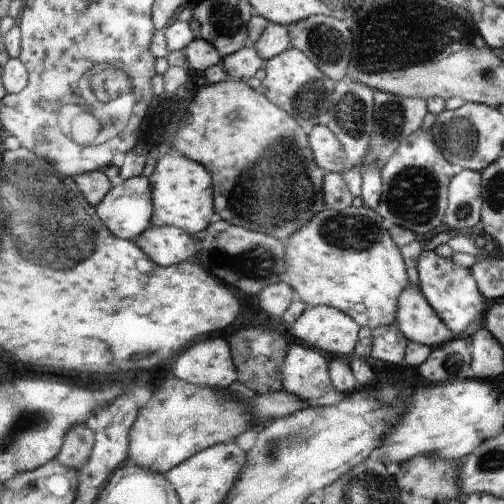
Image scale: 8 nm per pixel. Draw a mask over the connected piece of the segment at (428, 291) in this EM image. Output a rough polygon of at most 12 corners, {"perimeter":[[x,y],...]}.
{"perimeter":[[427,249],[419,288],[457,337],[484,317],[471,269]]}

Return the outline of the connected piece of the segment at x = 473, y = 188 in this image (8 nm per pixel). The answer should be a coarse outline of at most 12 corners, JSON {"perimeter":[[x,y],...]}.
{"perimeter":[[462,169],[450,181],[446,224],[481,222],[483,179]]}

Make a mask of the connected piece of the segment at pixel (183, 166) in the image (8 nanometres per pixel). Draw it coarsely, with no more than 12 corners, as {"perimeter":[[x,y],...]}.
{"perimeter":[[166,153],[151,176],[154,226],[200,238],[214,222],[207,166]]}

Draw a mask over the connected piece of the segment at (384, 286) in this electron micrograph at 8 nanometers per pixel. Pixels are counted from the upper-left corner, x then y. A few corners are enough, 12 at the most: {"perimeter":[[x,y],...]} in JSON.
{"perimeter":[[365,205],[320,210],[286,240],[310,307],[371,331],[408,287],[401,248]]}

